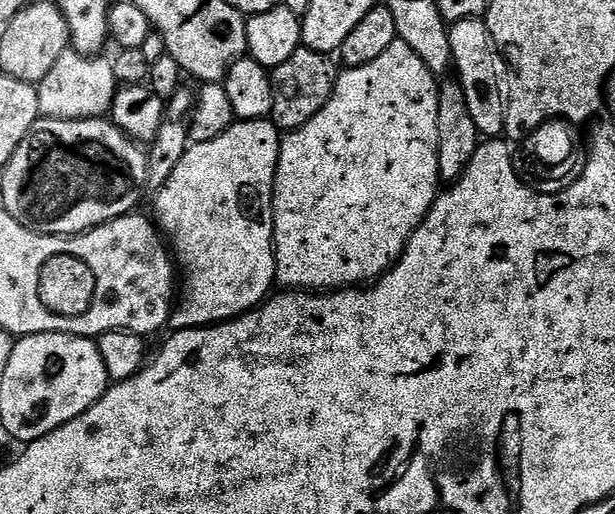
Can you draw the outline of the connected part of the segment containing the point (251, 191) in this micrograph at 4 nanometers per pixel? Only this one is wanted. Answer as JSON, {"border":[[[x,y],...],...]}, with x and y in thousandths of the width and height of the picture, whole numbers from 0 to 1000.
{"border":[[[421,230],[393,237],[379,235],[377,247],[361,265],[354,265],[340,276],[320,276],[307,282],[302,304],[289,311],[289,327],[276,335],[276,350],[260,370],[252,372],[254,416],[252,430],[283,496],[285,516],[299,531],[299,566],[291,566],[289,586],[285,589],[281,607],[273,617],[272,640],[285,646],[288,642],[324,642],[327,634],[348,634],[354,626],[372,626],[376,619],[390,619],[405,603],[415,603],[444,570],[446,551],[450,547],[449,537],[449,482],[442,475],[446,459],[446,428],[442,426],[442,383],[449,372],[449,329],[452,327],[452,304],[455,302],[455,272],[459,261],[436,230]]]}

